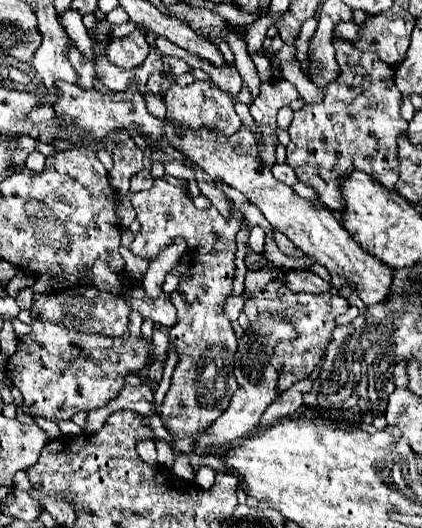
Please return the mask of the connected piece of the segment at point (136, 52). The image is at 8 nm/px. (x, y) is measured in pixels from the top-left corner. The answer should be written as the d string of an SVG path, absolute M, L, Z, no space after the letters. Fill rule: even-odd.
M134 29L124 39L114 39L110 45L110 61L122 69L132 69L144 61L144 35Z

